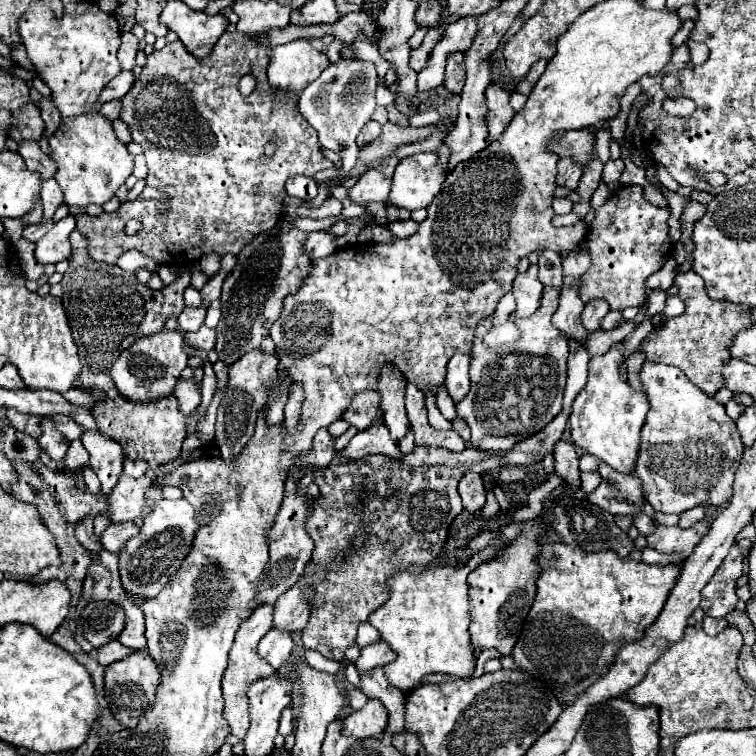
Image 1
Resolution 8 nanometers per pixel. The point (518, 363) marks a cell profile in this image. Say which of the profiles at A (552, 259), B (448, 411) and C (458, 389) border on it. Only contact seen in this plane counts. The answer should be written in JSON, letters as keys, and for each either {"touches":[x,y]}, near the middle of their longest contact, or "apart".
{"A":{"touches":[553,287]},"B":{"touches":[456,411]},"C":{"touches":[469,380]}}

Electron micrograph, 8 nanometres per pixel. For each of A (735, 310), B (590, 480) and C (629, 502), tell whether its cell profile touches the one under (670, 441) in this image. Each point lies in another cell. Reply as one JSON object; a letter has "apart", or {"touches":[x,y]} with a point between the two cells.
{"A":{"touches":[683,373]},"B":"apart","C":{"touches":[641,485]}}

